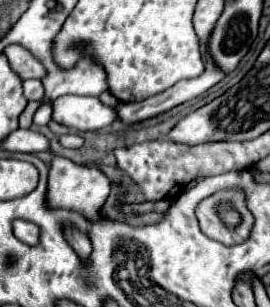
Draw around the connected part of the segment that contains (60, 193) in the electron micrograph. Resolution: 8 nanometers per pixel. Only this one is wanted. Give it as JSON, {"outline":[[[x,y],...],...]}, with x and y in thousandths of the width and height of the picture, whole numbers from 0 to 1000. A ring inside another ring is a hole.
{"outline":[[[204,511],[189,524],[189,564],[181,564],[181,629],[174,648],[196,674],[241,674],[241,681],[278,681],[307,694],[322,713],[352,720],[367,707],[367,687],[411,622],[411,590],[404,577],[359,550],[359,544],[322,544],[322,537],[285,537],[263,518],[241,511]]]}

